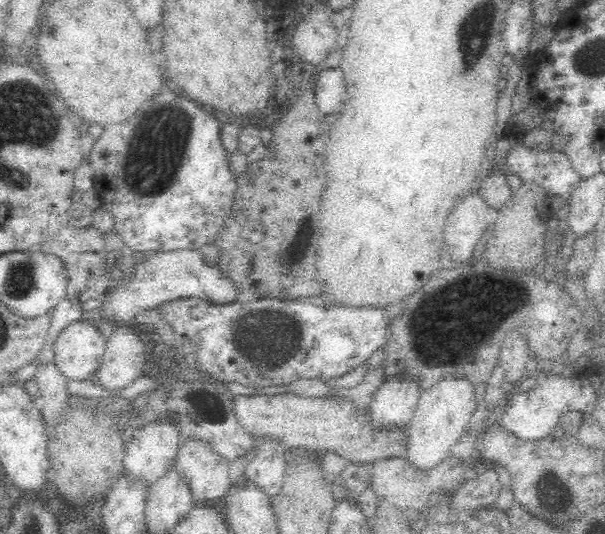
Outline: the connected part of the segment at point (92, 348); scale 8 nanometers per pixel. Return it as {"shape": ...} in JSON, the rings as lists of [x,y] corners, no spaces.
{"shape":[[[88,316],[77,322],[68,324],[55,341],[54,352],[57,367],[69,380],[93,379],[94,373],[84,374],[84,377],[75,377],[70,374],[72,360],[98,360],[103,358],[107,339],[102,336],[97,322],[88,320]]]}

